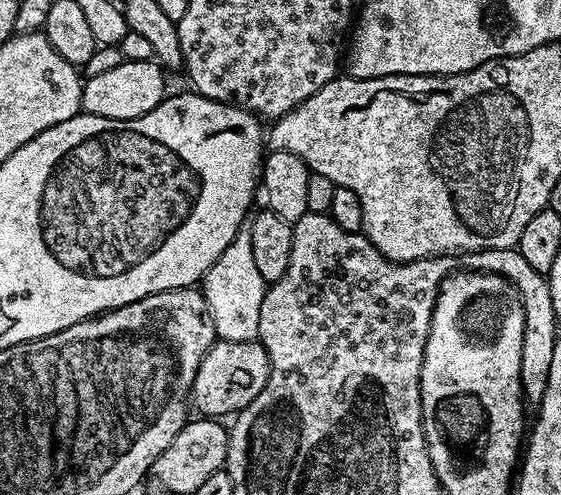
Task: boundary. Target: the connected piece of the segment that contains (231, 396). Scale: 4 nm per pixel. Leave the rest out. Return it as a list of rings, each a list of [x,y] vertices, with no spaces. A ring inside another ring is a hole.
[[[216,339],[197,370],[197,378],[191,387],[190,403],[194,411],[195,408],[199,411],[196,413],[200,417],[230,417],[242,412],[245,406],[249,406],[249,402],[253,402],[253,398],[257,398],[257,394],[261,394],[270,373],[269,354],[258,339],[245,342]]]

